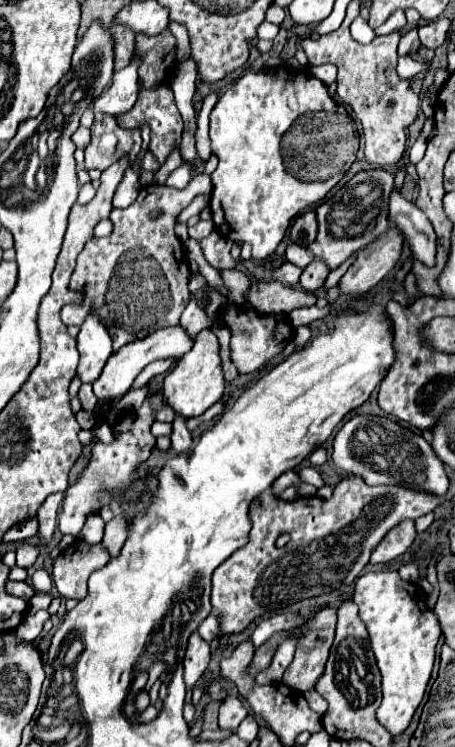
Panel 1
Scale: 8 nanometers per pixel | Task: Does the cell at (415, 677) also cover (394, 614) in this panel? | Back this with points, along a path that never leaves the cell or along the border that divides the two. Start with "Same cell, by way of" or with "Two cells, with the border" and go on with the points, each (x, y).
Same cell, by way of (409, 673), (408, 647), (384, 624)

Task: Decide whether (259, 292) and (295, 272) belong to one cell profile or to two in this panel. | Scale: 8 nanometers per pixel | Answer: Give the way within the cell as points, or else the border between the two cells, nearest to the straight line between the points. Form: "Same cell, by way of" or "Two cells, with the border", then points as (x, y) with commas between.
Two cells, with the border (269, 278), (274, 281), (279, 281), (280, 283), (284, 283), (284, 285), (299, 287)

